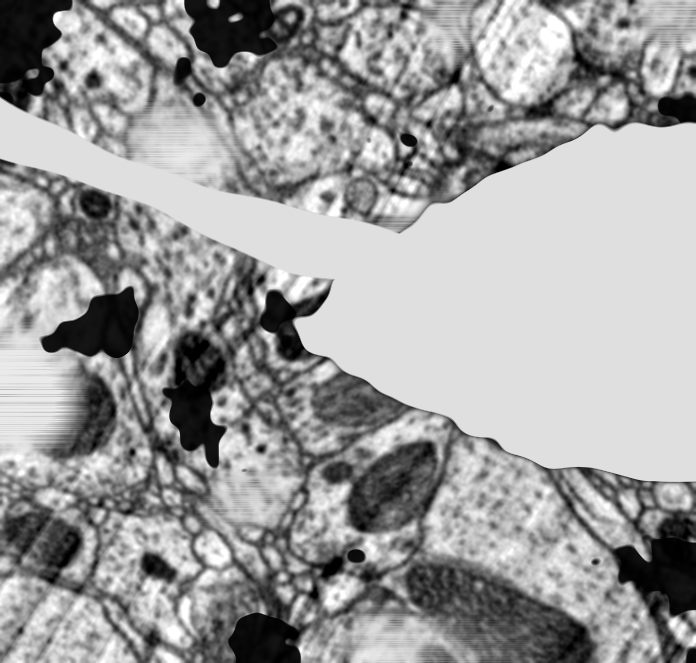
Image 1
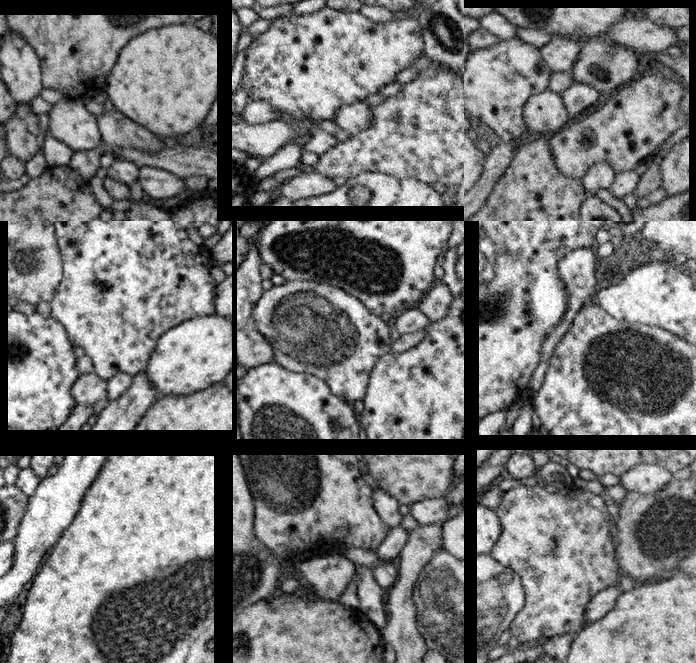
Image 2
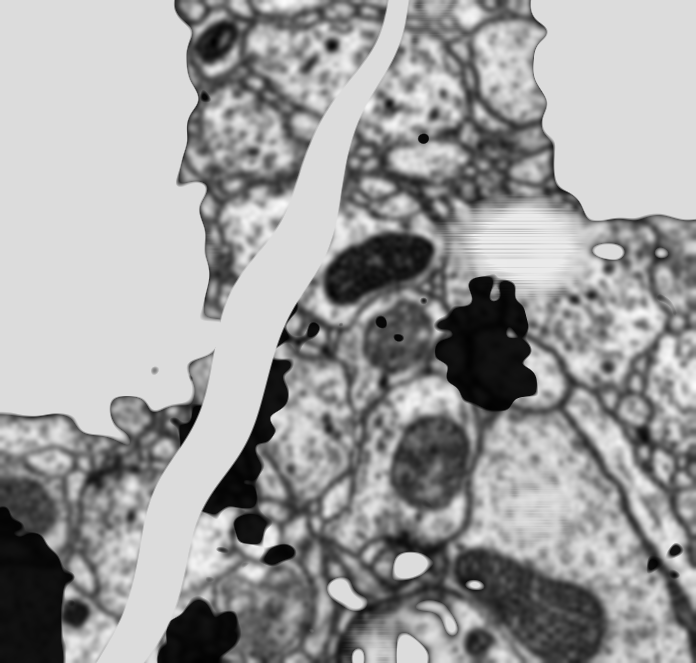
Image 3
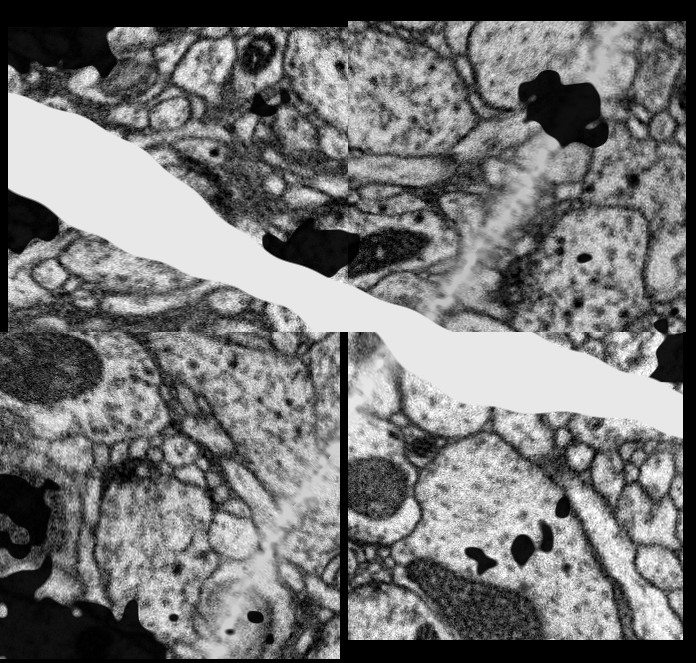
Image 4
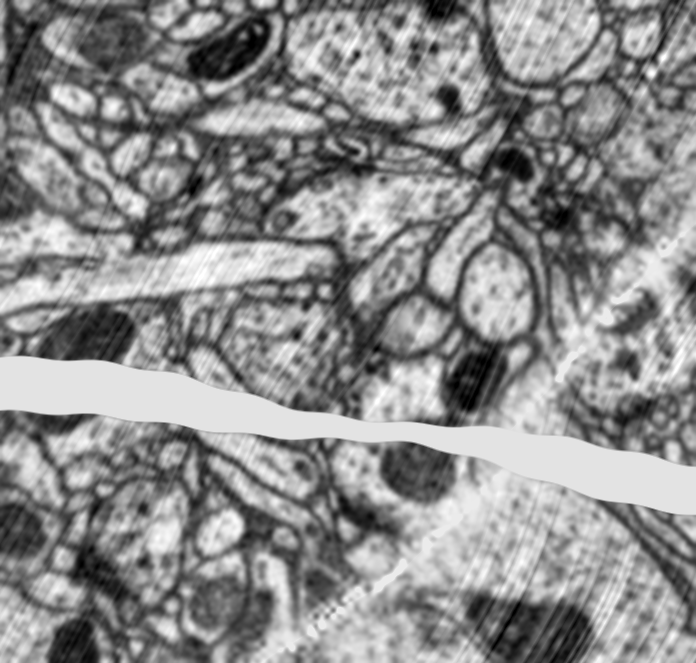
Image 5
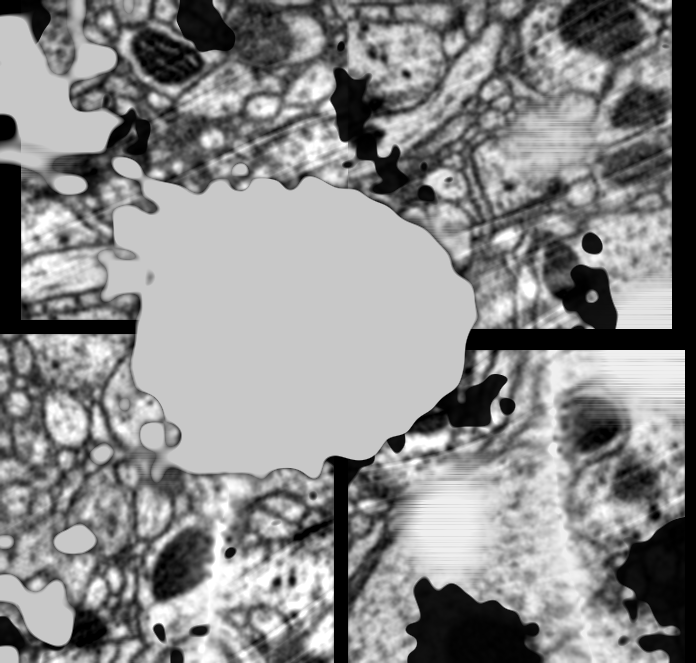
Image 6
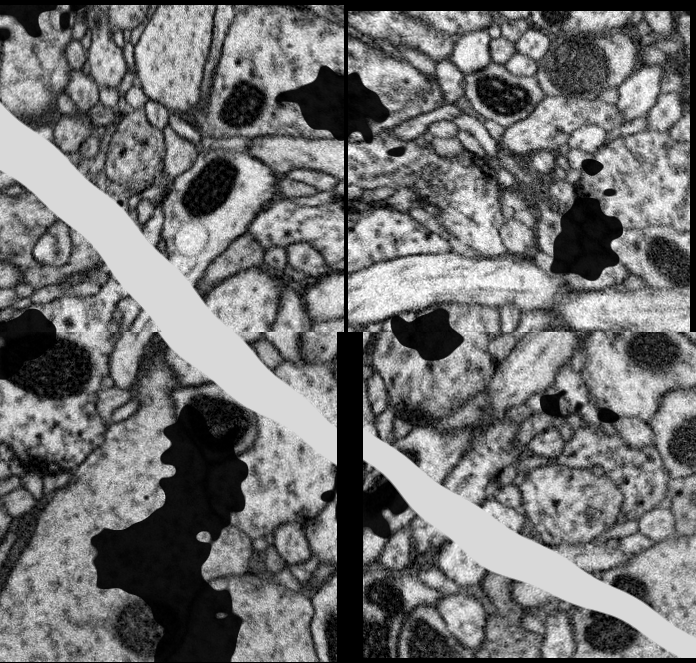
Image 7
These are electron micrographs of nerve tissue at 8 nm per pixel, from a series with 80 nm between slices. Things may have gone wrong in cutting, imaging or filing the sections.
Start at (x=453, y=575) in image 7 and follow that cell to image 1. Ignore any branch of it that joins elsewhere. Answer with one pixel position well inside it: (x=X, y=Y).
(x=212, y=550)

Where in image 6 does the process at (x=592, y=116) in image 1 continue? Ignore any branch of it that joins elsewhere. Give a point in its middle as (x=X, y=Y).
(x=69, y=425)

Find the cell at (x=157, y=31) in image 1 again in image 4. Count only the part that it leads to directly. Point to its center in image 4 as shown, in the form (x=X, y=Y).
(x=169, y=115)

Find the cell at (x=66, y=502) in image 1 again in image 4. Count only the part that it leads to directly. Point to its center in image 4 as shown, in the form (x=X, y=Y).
(x=76, y=456)

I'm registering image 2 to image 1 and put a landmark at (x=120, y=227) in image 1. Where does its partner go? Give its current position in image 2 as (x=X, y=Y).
(x=602, y=225)

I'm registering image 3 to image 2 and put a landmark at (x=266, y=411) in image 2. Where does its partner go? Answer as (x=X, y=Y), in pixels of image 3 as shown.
(x=446, y=420)

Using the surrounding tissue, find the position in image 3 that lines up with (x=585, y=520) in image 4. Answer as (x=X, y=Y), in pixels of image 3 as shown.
(x=645, y=518)

